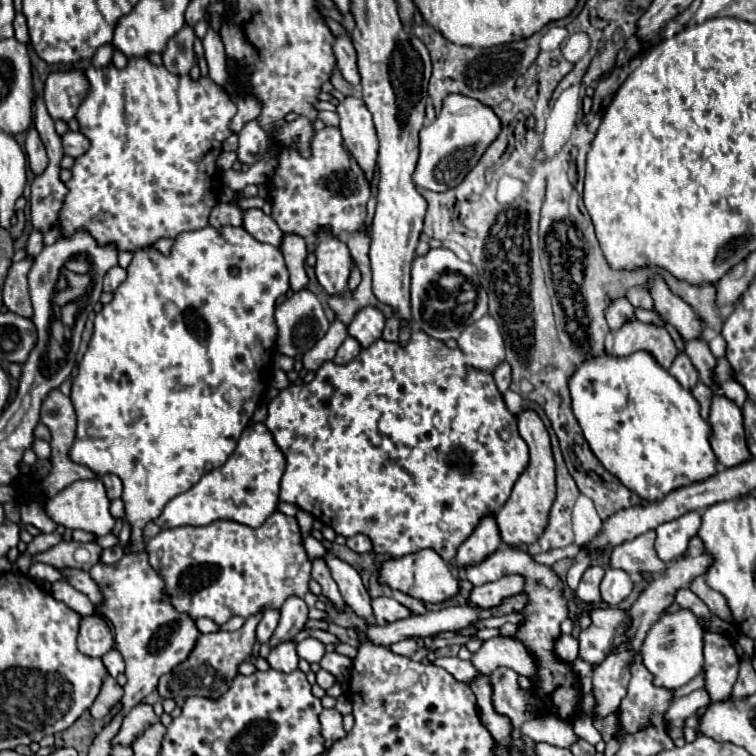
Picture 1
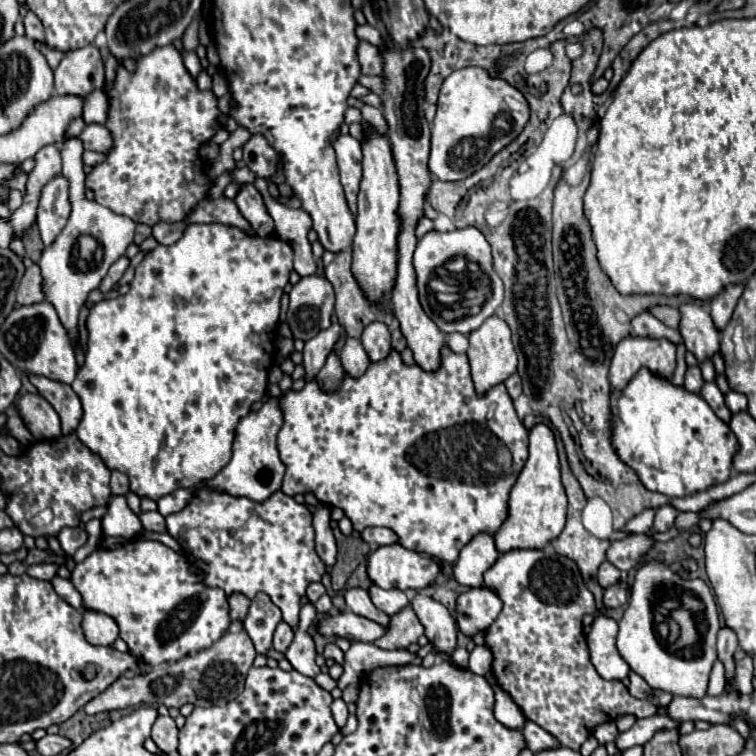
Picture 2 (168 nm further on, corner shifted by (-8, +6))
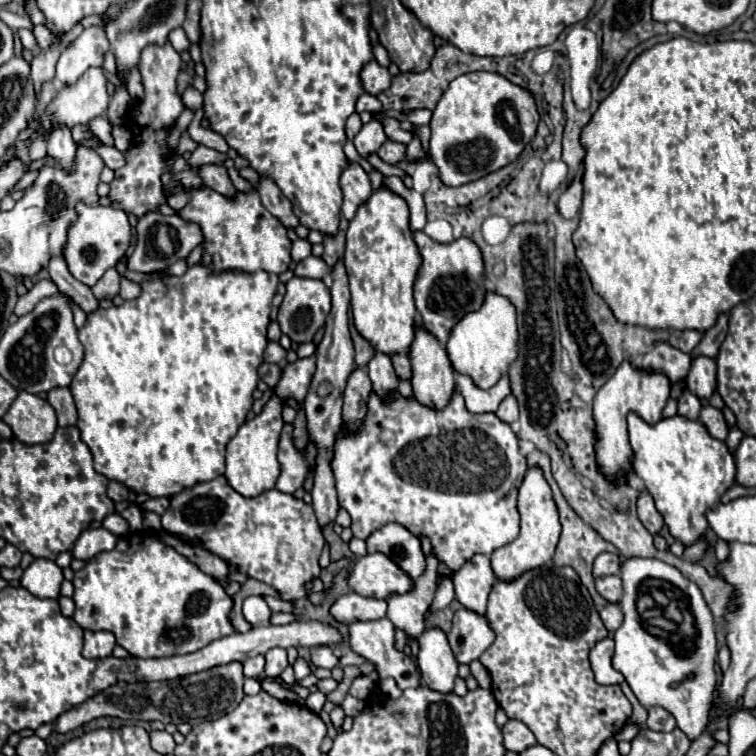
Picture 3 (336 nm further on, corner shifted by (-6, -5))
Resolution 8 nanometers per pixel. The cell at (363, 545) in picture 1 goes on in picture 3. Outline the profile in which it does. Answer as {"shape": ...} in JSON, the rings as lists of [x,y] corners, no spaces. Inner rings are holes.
{"shape":[[[397,522],[385,524],[383,528],[375,530],[367,538],[367,550],[381,552],[381,554],[393,558],[393,562],[401,570],[409,572],[411,580],[417,580],[425,572],[425,566],[427,566],[419,536],[407,532],[407,528],[403,528]]]}

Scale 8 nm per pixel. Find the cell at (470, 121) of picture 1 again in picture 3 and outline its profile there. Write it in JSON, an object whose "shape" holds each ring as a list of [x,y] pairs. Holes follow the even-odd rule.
{"shape":[[[469,72],[455,78],[433,110],[431,156],[447,186],[479,180],[511,164],[537,132],[539,112],[527,88],[519,88],[495,72]]]}

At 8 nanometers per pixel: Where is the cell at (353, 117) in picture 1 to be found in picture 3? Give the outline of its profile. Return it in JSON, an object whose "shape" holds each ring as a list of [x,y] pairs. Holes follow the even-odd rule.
{"shape":[[[385,188],[373,192],[349,224],[343,260],[351,284],[351,312],[357,332],[375,352],[387,356],[409,354],[419,322],[413,286],[421,268],[421,254],[409,230],[407,202]]]}

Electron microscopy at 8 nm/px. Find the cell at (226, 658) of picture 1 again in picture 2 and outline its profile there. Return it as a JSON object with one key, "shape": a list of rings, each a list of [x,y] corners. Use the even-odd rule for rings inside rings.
{"shape":[[[241,629],[239,633],[225,631],[225,635],[219,641],[215,641],[209,649],[201,653],[193,653],[175,663],[163,663],[155,667],[155,671],[149,671],[145,675],[135,675],[133,679],[119,677],[101,695],[89,701],[83,707],[83,711],[89,715],[95,715],[95,713],[113,711],[113,709],[135,707],[139,703],[167,705],[177,709],[183,707],[185,703],[193,703],[195,707],[227,705],[241,693],[247,671],[255,661],[255,655],[257,651],[253,649],[253,641],[249,641],[249,635],[245,633],[245,629]]]}

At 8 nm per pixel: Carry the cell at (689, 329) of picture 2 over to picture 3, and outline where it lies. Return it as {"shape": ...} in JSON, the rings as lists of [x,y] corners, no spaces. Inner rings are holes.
{"shape":[[[697,356],[691,362],[687,388],[691,388],[691,392],[695,392],[695,396],[699,396],[701,400],[711,398],[711,394],[715,392],[715,360]]]}

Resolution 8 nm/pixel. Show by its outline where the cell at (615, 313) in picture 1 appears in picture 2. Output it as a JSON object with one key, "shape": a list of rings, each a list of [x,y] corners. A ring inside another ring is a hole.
{"shape":[[[649,311],[639,313],[637,317],[633,317],[633,319],[631,319],[631,327],[633,327],[633,333],[635,333],[635,335],[657,337],[657,339],[659,339],[659,337],[665,337],[665,339],[673,341],[675,345],[683,341],[677,329],[669,329],[669,327],[665,327],[665,325],[663,325],[659,319],[655,319]]]}

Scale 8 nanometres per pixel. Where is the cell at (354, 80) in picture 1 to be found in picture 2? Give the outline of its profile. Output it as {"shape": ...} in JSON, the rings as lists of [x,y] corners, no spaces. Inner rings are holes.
{"shape":[[[359,41],[359,45],[357,45],[357,59],[359,59],[363,75],[381,75],[383,59],[381,59],[381,55],[379,55],[375,45],[371,45],[367,41]]]}

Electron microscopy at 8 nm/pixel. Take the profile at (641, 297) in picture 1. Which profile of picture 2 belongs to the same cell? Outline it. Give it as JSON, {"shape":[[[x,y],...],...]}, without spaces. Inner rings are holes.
{"shape":[[[653,305],[653,309],[649,309],[649,313],[653,317],[657,317],[661,323],[665,323],[667,327],[673,327],[673,329],[679,327],[679,311],[675,307],[669,307],[669,305]]]}

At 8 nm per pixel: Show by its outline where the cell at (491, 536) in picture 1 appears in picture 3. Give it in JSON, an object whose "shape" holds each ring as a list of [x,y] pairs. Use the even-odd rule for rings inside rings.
{"shape":[[[475,554],[469,562],[463,564],[459,572],[453,574],[455,596],[471,612],[485,614],[487,596],[491,586],[495,584],[495,574],[491,570],[489,558],[483,554]]]}

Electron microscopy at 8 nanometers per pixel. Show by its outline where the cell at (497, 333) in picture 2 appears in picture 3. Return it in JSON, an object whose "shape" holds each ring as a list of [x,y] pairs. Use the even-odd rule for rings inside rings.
{"shape":[[[457,376],[457,390],[465,398],[465,406],[471,414],[487,414],[487,412],[497,412],[497,406],[511,394],[509,378],[503,376],[493,388],[481,390],[473,386],[469,376]]]}

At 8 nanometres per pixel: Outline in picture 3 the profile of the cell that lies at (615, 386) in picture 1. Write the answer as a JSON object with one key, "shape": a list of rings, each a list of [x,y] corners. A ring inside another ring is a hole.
{"shape":[[[637,414],[627,416],[629,440],[635,452],[633,470],[645,482],[655,500],[669,534],[691,546],[709,528],[705,512],[721,502],[721,496],[735,482],[735,458],[725,442],[715,440],[699,420],[673,416],[653,426],[645,424]]]}

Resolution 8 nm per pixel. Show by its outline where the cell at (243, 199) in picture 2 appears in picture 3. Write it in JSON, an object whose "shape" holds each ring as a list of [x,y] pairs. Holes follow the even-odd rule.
{"shape":[[[205,164],[205,166],[199,166],[197,170],[201,182],[213,190],[217,190],[219,194],[225,194],[225,196],[233,196],[235,194],[235,186],[231,184],[229,176],[227,176],[227,170],[225,166],[221,164]]]}

